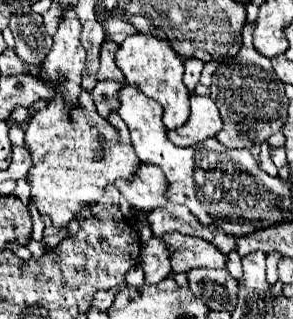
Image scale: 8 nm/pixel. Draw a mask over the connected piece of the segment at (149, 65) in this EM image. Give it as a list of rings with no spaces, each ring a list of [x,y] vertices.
[[[133,33],[119,45],[115,63],[123,71],[127,83],[137,85],[147,97],[163,107],[163,123],[167,129],[177,129],[187,121],[191,93],[183,85],[183,61],[169,39],[157,39],[151,33]]]

